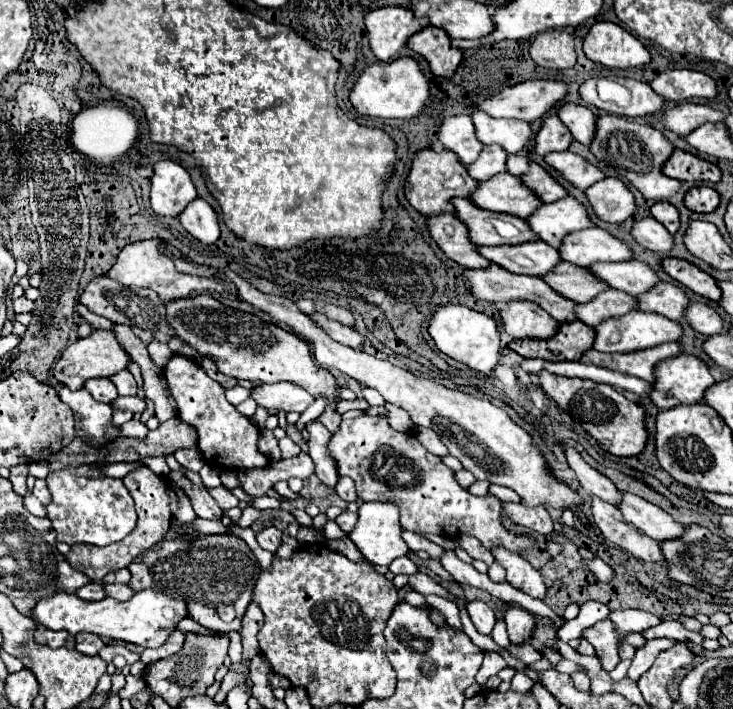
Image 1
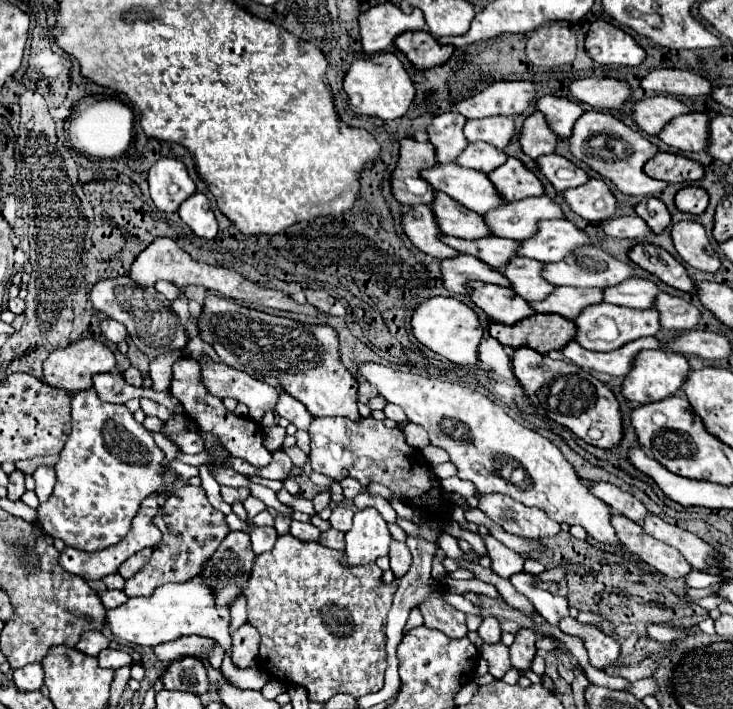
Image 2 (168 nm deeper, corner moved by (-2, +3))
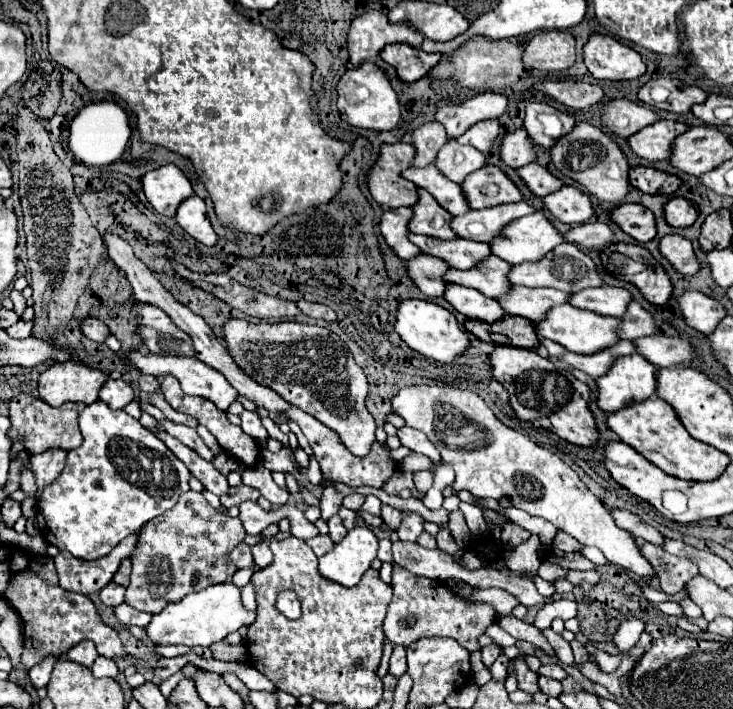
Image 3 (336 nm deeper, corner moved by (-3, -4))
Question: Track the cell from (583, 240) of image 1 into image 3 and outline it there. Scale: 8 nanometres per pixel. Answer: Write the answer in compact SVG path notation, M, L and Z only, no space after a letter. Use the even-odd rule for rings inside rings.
M534 212L510 222L504 232L490 242L490 248L494 256L516 266L520 262L540 262L544 254L562 242L564 236L552 222L542 212Z

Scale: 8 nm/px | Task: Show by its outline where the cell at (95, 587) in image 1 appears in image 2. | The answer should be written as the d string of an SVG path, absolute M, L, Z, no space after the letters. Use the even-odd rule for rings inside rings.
M107 589L107 591L101 591L99 597L101 597L101 601L103 601L103 605L107 609L115 609L115 607L121 607L121 605L127 603L127 595L123 591L111 591L111 589Z

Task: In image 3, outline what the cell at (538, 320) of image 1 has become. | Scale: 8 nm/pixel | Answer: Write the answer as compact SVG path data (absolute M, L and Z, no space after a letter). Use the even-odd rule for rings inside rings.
M448 284L444 298L466 318L476 318L482 322L498 322L500 318L508 316L508 314L504 314L502 306L496 300L486 298L478 290L472 290L466 286Z

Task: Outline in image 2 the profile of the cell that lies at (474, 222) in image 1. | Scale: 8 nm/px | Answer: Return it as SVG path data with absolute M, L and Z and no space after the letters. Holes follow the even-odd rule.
M435 191L431 211L443 235L461 239L481 239L483 235L489 235L489 231L483 227L483 217L479 213L463 209L463 205L455 203L449 195Z

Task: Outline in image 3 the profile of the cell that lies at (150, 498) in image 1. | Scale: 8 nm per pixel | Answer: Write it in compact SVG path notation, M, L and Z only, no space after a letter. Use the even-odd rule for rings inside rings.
M130 534L112 550L112 554L96 560L96 562L84 562L74 558L68 552L60 552L54 558L56 572L60 578L60 586L70 592L80 592L80 594L94 594L100 592L108 582L112 582L116 570L120 568L120 562L136 550L136 538L138 534Z

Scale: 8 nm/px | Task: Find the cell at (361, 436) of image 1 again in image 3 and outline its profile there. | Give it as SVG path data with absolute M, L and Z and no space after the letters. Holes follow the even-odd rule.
M292 408L286 416L292 418L294 422L298 422L298 426L302 428L304 436L308 438L308 442L310 442L310 446L312 446L312 450L314 450L316 460L320 462L320 470L322 470L322 474L324 474L326 478L330 478L330 480L334 480L334 482L344 482L344 484L348 484L348 486L352 486L352 488L358 488L358 486L382 488L382 486L394 476L396 462L392 460L390 450L388 450L384 444L374 442L374 444L372 444L372 450L370 450L364 458L360 458L360 456L354 456L354 454L340 442L340 436L338 436L332 428L324 426L324 424L318 422L314 416L308 416L306 412L302 412L302 410L298 410L298 408Z

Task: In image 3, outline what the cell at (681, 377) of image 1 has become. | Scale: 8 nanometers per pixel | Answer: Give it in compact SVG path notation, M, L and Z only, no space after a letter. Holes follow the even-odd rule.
M640 354L618 358L612 370L598 378L598 406L604 412L616 412L652 398L656 394L656 374L658 368Z

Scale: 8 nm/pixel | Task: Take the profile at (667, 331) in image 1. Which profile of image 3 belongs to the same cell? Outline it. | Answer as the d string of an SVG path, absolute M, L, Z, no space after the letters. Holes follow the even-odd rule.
M570 304L554 306L546 314L546 318L536 324L536 332L542 338L550 338L576 354L594 354L606 350L608 346L614 346L616 342L620 342L618 330L620 330L620 318L604 318L600 314L592 314L590 310L580 310Z

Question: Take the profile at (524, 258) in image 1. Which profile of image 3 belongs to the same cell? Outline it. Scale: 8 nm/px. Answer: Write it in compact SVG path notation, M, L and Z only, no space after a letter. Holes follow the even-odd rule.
M410 234L410 242L414 242L424 254L438 256L446 260L452 268L458 270L470 270L476 266L476 262L482 262L486 256L492 252L488 250L488 244L484 242L472 242L464 238L456 240L440 240L440 238L430 238L422 234Z

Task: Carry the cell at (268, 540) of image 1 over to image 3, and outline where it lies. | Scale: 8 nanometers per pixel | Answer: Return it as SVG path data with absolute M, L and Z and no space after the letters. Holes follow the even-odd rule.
M258 542L256 546L252 546L252 554L254 554L254 562L256 562L256 568L264 568L272 562L272 550L268 546L268 542Z

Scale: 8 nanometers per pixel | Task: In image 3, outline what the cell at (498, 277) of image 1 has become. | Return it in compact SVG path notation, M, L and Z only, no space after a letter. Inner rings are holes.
M420 254L414 260L406 262L408 274L414 284L430 298L438 298L444 294L444 274L450 268L442 258L432 258L428 254Z

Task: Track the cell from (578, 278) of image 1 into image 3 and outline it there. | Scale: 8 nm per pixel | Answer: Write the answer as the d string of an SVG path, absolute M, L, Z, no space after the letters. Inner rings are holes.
M488 256L484 262L480 262L472 270L448 270L444 276L446 282L462 284L468 288L480 290L488 298L500 298L512 290L512 282L508 282L508 270L512 266L504 262L502 258Z

